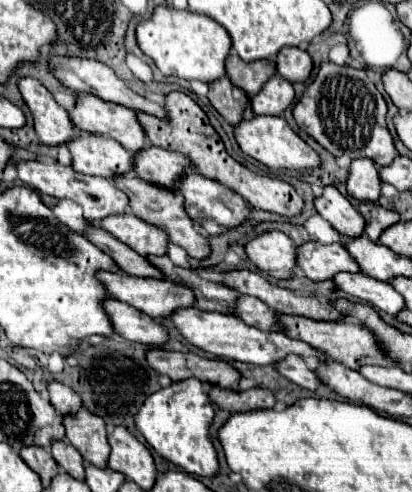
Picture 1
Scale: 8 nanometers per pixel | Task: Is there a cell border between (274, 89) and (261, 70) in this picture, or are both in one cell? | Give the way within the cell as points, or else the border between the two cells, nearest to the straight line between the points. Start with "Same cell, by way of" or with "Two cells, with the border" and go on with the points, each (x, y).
Two cells, with the border (248, 99), (250, 97), (255, 96), (255, 94), (259, 92), (261, 88), (263, 88), (265, 82), (267, 82), (267, 80), (270, 80), (276, 73)

